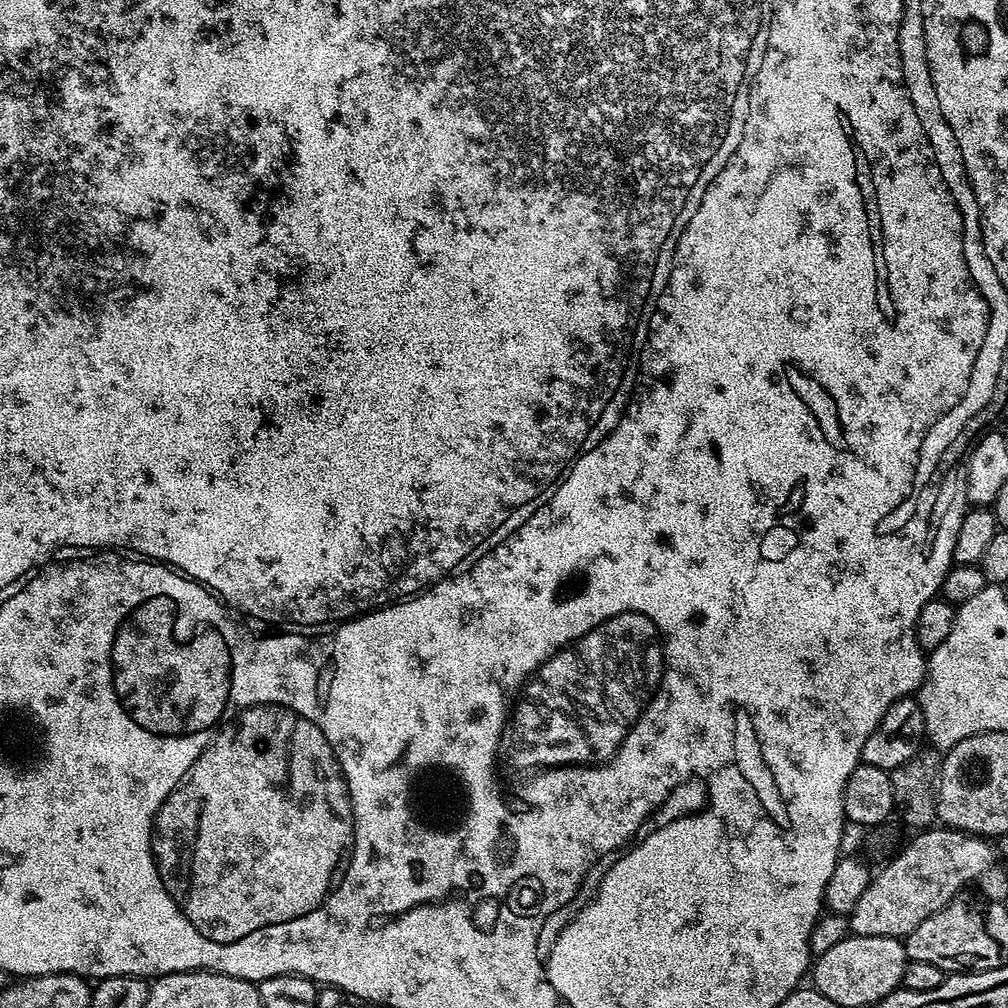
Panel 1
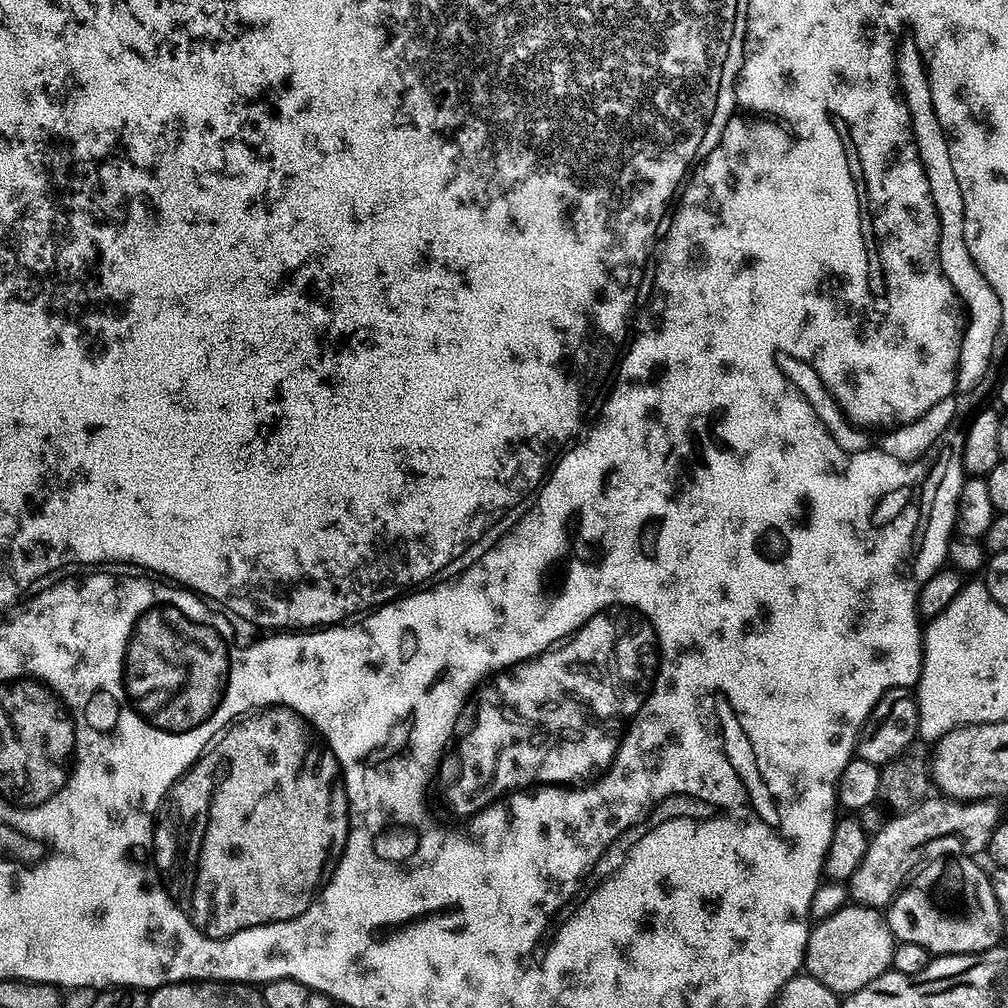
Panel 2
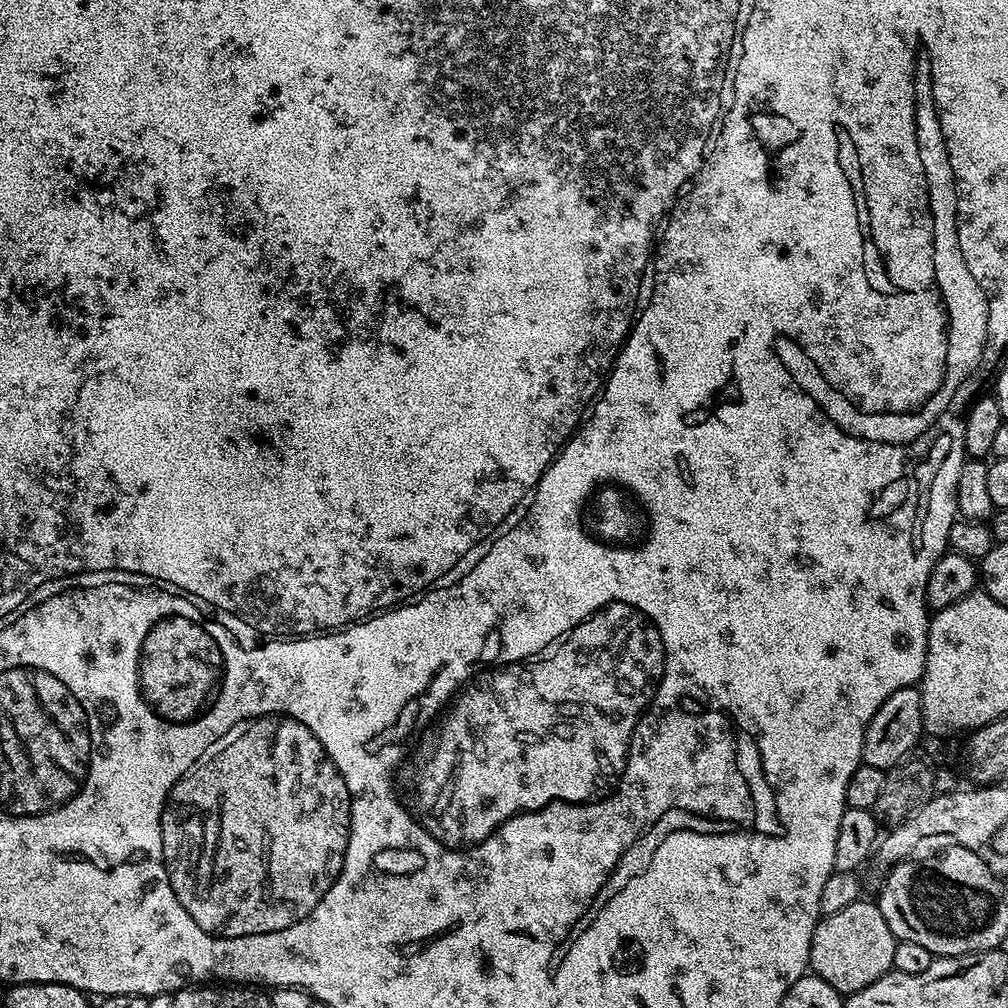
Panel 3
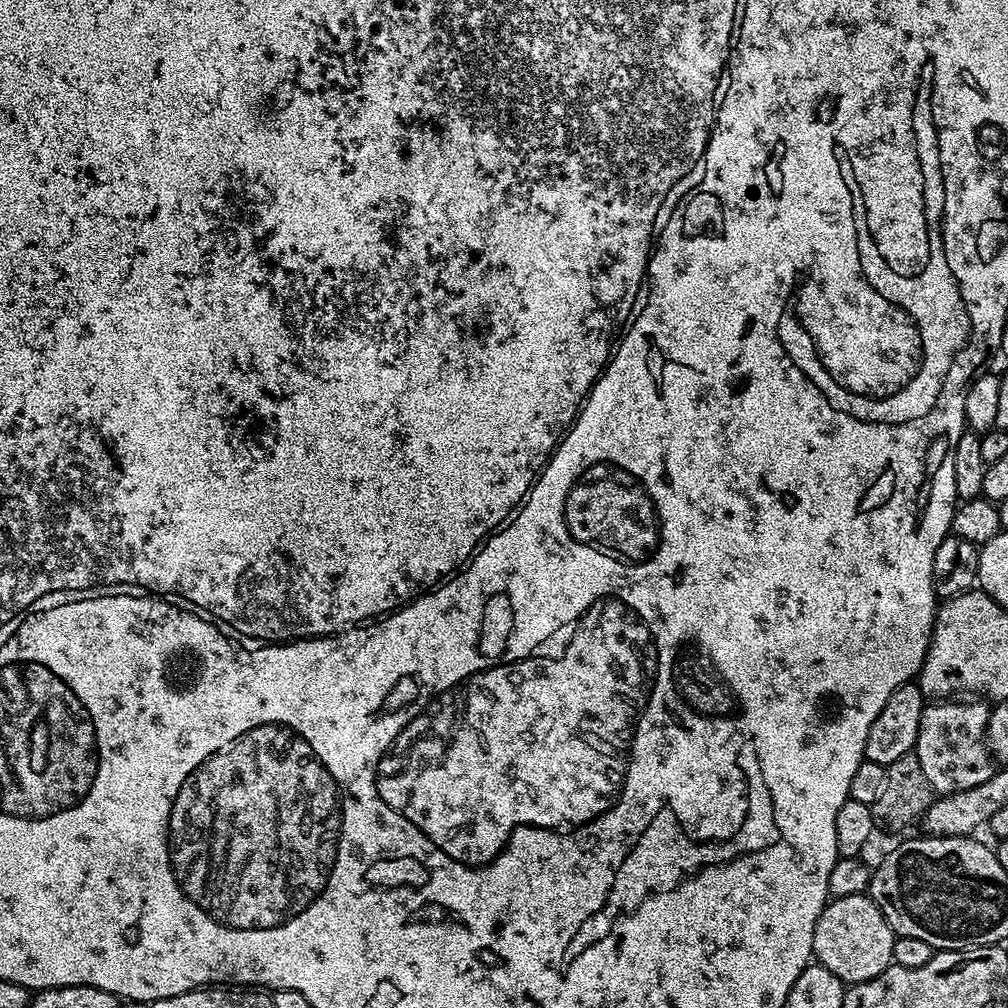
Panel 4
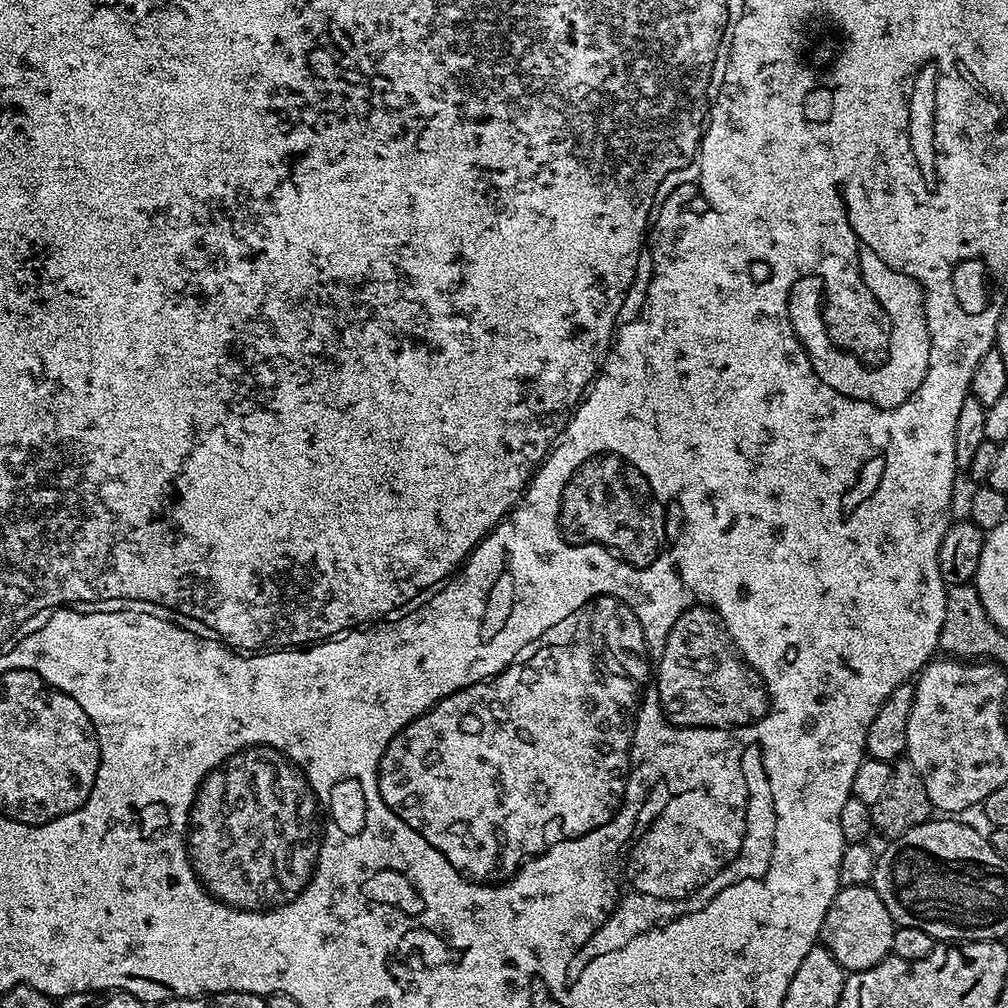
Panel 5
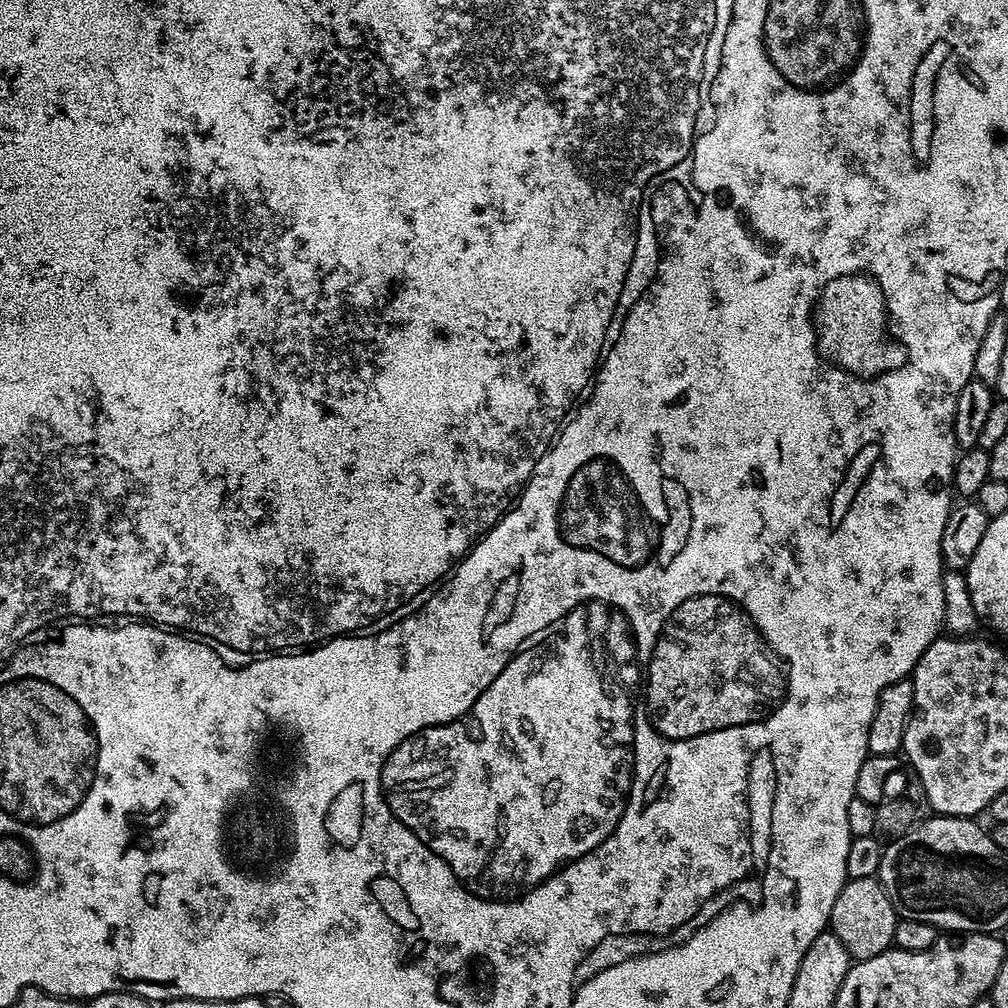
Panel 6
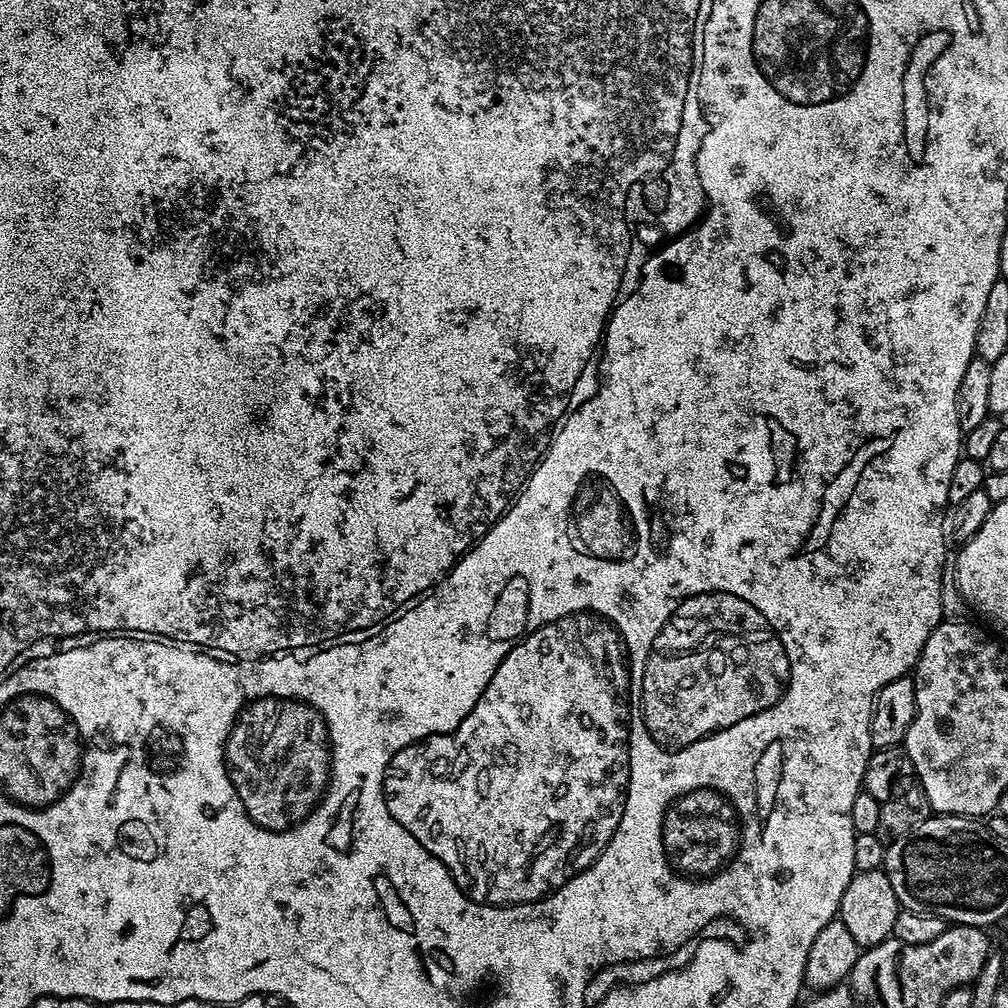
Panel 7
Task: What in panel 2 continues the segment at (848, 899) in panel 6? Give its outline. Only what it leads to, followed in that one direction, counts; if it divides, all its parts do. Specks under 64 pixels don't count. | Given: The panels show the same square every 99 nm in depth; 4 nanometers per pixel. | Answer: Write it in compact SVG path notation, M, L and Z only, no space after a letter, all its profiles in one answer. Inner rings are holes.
M852 902L809 931L802 968L832 992L841 997L851 996L892 968L892 951L896 945L881 909L864 908Z

